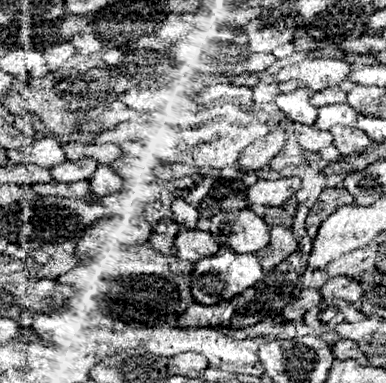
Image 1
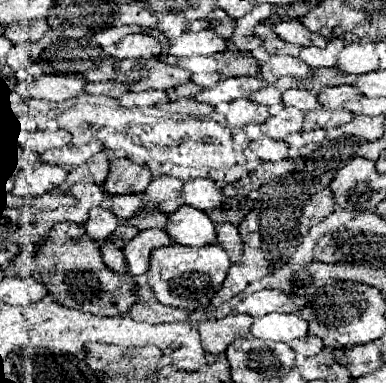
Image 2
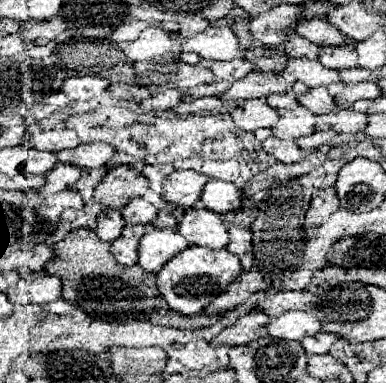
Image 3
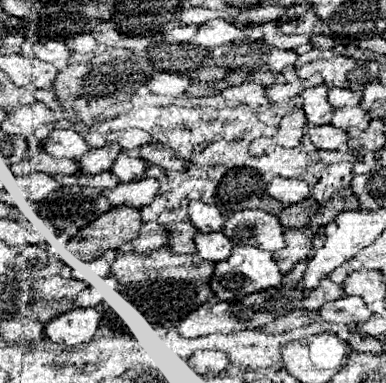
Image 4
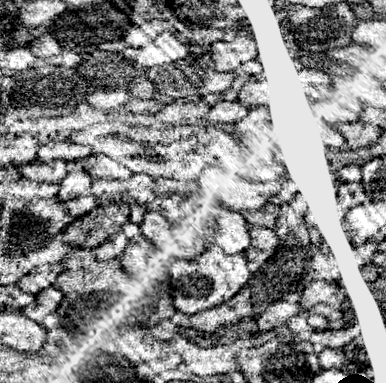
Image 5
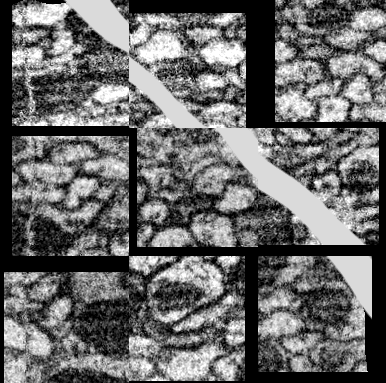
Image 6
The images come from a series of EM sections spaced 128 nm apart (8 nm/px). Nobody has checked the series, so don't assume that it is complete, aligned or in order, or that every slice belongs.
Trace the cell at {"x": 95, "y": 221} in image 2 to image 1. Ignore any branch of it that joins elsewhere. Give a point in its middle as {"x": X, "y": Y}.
{"x": 141, "y": 231}

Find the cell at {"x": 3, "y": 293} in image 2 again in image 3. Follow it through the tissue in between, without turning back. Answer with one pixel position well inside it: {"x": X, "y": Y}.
{"x": 46, "y": 289}

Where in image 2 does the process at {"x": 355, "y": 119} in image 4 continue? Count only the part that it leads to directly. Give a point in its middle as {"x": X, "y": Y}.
{"x": 289, "y": 120}

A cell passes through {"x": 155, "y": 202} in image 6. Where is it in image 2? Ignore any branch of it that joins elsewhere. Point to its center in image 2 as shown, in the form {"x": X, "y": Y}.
{"x": 125, "y": 207}

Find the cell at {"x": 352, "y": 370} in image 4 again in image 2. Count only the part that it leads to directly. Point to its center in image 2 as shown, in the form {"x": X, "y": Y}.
{"x": 294, "y": 382}

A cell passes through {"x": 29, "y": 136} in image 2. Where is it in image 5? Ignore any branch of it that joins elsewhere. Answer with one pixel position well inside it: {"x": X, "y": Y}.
{"x": 55, "y": 151}

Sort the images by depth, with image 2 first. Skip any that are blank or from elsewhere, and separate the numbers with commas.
2, 3, 6, 5, 1, 4

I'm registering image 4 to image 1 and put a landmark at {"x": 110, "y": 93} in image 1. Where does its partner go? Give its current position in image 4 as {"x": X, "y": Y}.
{"x": 119, "y": 80}

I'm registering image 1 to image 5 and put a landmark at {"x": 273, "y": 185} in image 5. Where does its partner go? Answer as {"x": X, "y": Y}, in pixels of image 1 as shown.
{"x": 285, "y": 180}

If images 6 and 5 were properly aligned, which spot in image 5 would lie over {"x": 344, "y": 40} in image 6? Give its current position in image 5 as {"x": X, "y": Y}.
{"x": 325, "y": 54}

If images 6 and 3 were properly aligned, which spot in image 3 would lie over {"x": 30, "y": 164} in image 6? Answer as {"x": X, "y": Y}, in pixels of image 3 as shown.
{"x": 23, "y": 153}

